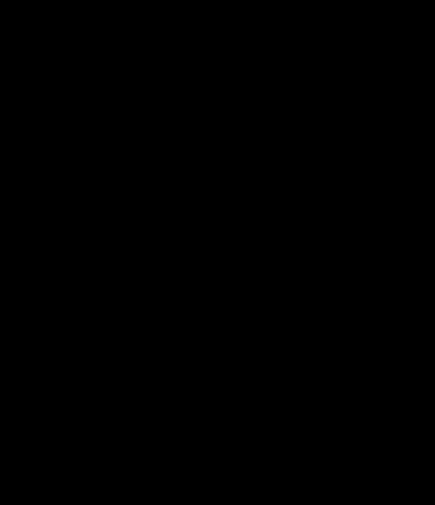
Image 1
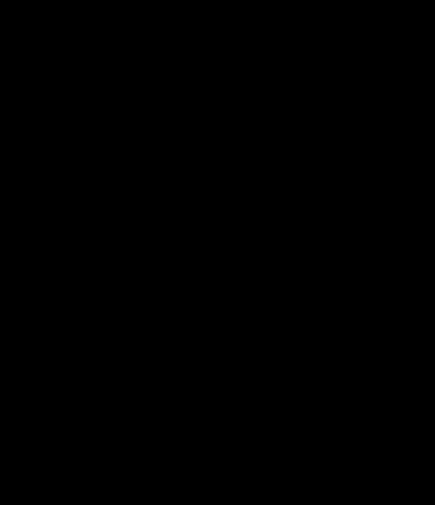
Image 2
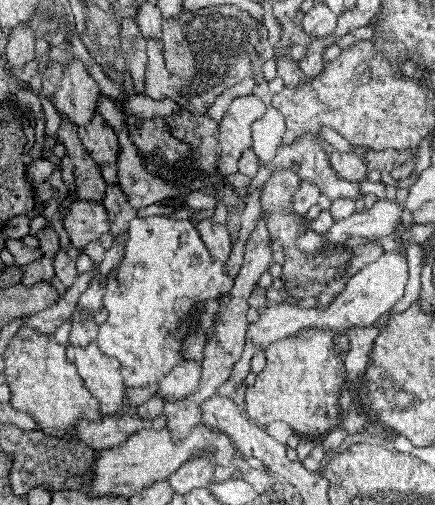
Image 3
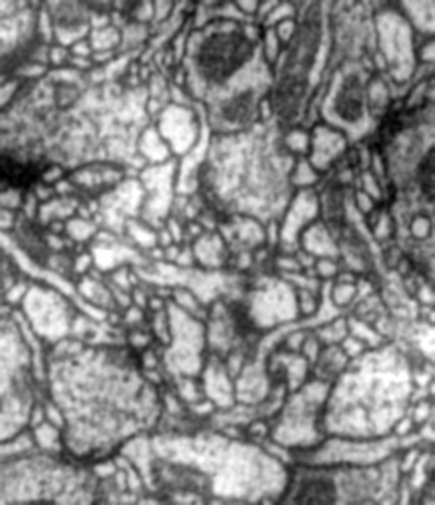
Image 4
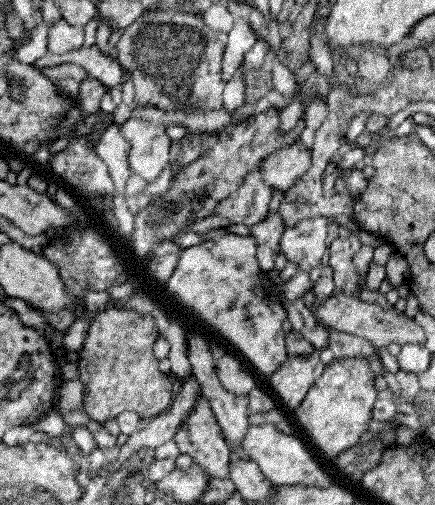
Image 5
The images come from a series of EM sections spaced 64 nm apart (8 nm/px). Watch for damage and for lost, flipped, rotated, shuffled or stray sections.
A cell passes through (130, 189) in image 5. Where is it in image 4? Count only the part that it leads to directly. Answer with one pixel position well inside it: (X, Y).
(189, 177)

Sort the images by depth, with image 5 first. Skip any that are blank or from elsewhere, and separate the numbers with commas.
5, 3, 4

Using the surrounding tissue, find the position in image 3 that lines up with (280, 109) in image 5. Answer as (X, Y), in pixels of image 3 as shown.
(112, 98)

